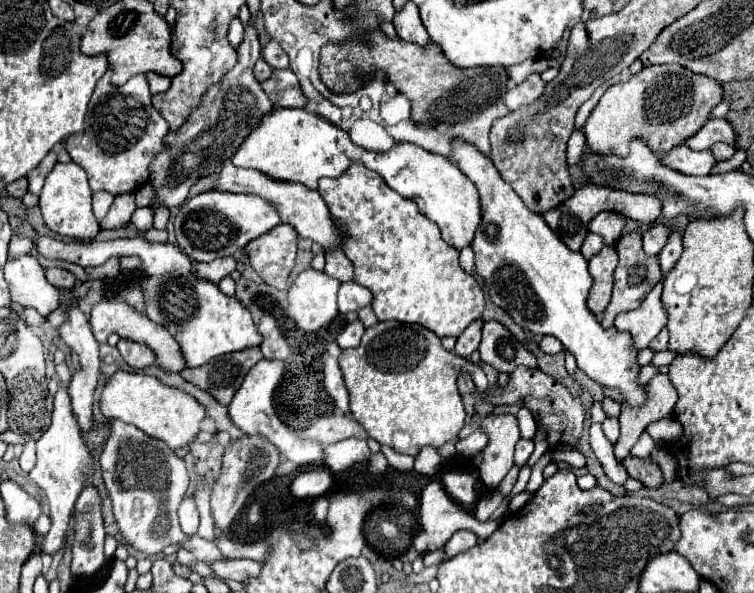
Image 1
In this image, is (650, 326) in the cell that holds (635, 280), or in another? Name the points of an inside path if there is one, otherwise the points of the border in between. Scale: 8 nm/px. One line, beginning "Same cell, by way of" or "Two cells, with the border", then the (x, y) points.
Two cells, with the border (613, 328), (614, 321), (619, 314), (624, 314), (640, 307), (646, 295), (664, 278)

